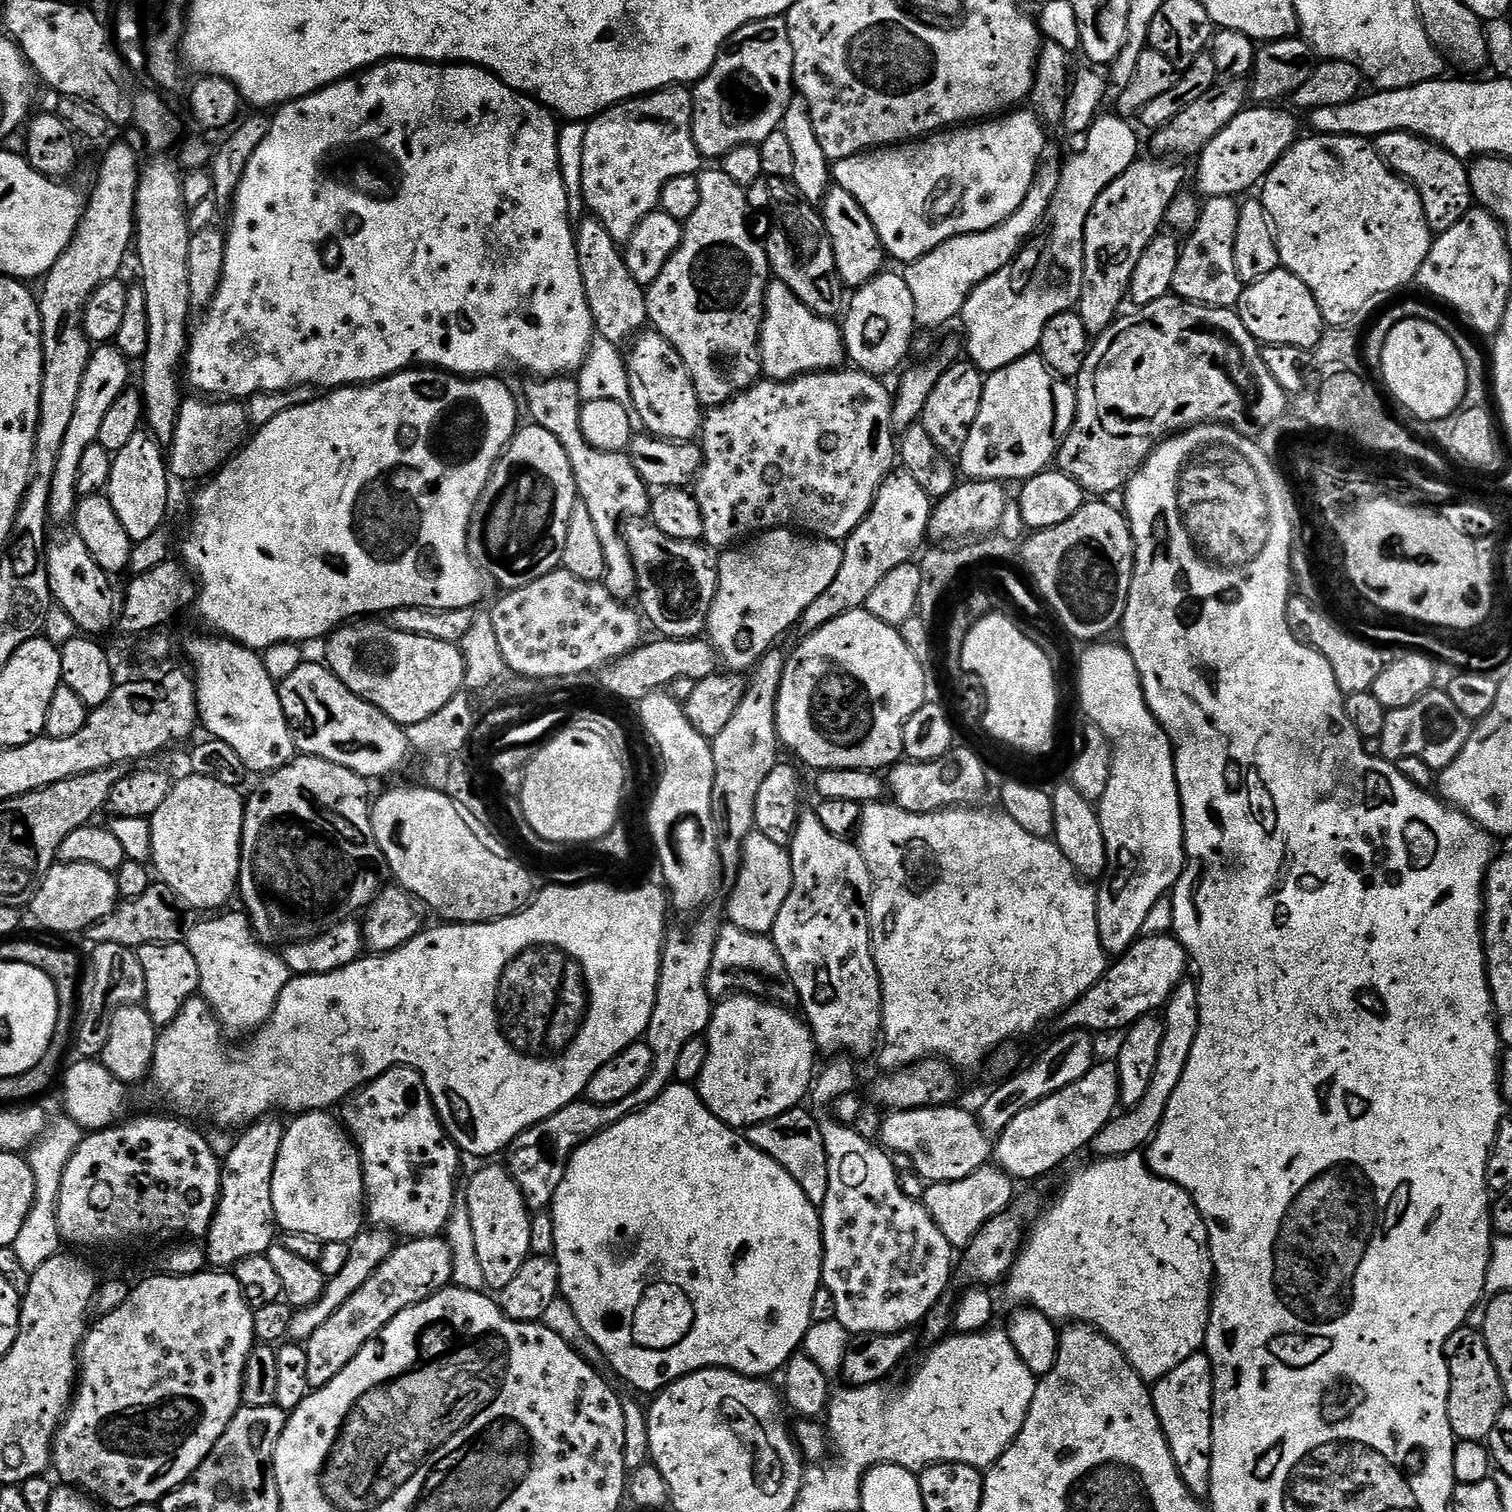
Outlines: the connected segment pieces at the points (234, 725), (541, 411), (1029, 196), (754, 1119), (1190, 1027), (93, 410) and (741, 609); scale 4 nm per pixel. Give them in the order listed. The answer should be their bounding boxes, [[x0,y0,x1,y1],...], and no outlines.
[[188,636,298,774],[524,376,649,598],[903,163,1060,328],[698,994,818,1130],[1090,978,1200,1158],[48,346,130,525],[706,528,843,674]]

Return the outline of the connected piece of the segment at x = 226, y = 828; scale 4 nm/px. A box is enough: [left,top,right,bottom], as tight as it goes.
[150,775,245,914]

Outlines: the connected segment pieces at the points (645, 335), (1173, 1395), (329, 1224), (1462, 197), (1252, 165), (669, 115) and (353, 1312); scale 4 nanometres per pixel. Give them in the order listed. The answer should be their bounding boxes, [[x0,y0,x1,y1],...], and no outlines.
[[626,330,705,441],[1150,1351,1212,1497],[272,1110,366,1244],[1375,132,1474,234],[1195,106,1298,197],[582,87,702,246],[306,1236,452,1389]]

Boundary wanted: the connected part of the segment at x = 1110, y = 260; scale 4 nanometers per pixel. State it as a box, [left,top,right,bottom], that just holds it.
[1074,158,1185,337]

